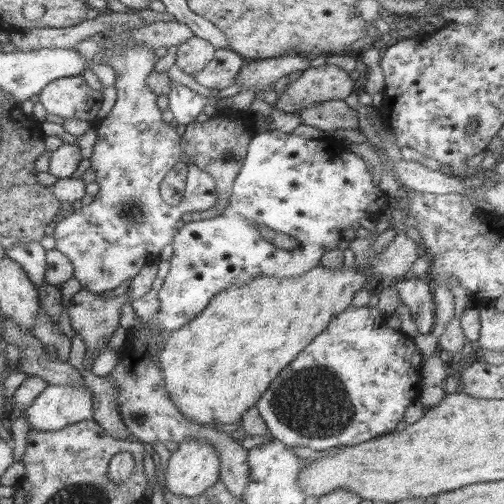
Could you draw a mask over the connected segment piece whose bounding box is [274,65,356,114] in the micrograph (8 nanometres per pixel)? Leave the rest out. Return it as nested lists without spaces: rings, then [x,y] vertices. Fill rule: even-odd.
[[[337,66],[308,67],[297,80],[287,84],[274,108],[294,114],[317,103],[345,100],[354,92],[354,86],[349,73]]]

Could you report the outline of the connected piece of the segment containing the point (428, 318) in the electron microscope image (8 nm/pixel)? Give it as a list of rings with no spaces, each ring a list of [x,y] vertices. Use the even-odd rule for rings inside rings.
[[[426,277],[403,279],[395,285],[399,301],[415,316],[420,334],[430,334],[435,324],[435,303],[429,280]]]

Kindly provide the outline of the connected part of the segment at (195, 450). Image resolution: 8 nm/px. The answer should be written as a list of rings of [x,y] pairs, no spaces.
[[[190,437],[178,445],[165,466],[167,491],[188,498],[200,496],[220,478],[220,457],[204,439]]]

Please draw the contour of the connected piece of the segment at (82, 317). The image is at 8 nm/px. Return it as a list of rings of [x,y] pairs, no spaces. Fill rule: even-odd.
[[[82,288],[65,306],[74,332],[86,343],[88,354],[107,351],[108,339],[120,326],[122,306],[134,302],[126,294],[112,298],[102,295],[94,295]]]

